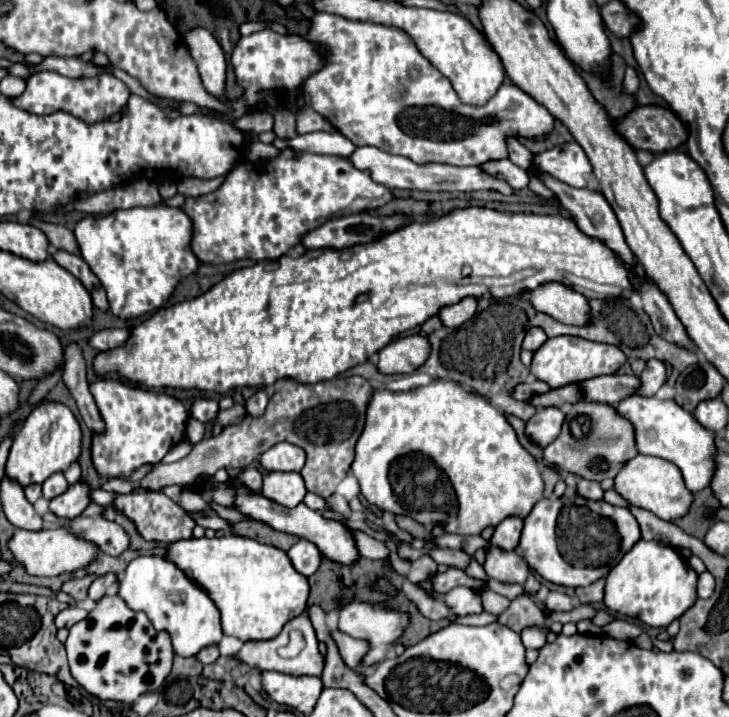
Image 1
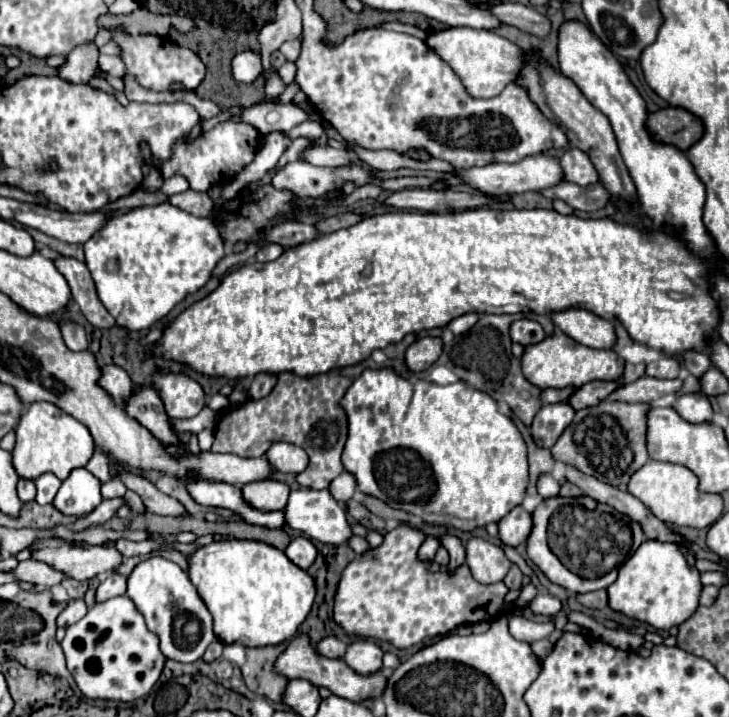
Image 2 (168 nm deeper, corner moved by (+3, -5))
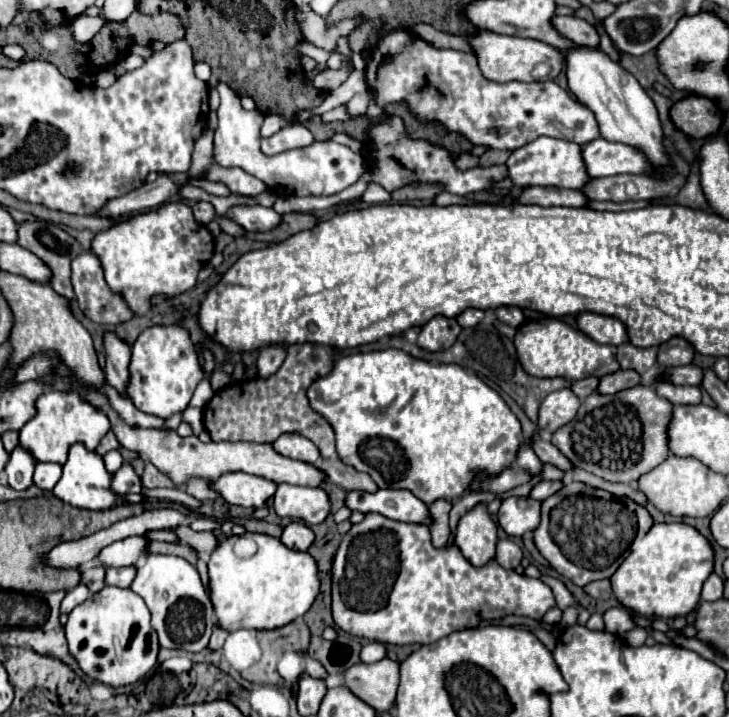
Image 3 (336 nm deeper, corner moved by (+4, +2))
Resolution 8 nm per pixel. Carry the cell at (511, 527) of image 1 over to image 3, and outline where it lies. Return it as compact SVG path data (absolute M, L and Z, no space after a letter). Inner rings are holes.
M506 498L498 512L498 524L508 536L522 536L540 522L540 502L532 498Z

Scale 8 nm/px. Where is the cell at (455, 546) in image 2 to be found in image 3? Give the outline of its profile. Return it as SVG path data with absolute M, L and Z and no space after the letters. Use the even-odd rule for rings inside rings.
M378 490L374 494L350 492L346 498L346 506L364 514L378 512L398 522L424 526L432 524L432 514L428 506L408 490Z

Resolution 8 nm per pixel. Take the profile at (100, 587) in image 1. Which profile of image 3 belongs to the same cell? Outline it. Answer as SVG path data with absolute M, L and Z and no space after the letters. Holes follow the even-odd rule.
M128 566L128 568L106 568L106 584L108 586L120 586L120 588L128 588L132 584L136 576L136 568Z

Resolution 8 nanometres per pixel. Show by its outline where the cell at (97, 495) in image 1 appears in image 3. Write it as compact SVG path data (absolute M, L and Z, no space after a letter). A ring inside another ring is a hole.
M118 450L108 452L108 454L104 456L104 464L106 464L108 474L116 474L116 472L120 470L120 466L122 466L122 456L120 456L120 452L118 452Z

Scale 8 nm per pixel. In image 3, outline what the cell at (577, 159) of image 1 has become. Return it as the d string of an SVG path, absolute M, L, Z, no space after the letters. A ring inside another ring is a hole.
M596 138L582 146L582 160L588 176L592 178L654 172L642 152L620 142L608 142L604 138Z

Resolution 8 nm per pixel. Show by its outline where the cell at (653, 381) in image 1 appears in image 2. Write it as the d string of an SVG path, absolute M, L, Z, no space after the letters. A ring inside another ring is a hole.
M661 357L659 361L653 361L647 365L647 375L657 379L675 379L681 371L681 365L675 357Z

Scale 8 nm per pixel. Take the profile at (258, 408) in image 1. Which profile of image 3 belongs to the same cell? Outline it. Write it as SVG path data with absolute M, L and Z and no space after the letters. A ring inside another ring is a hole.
M268 346L260 350L260 356L256 360L256 368L258 368L258 376L260 378L270 378L284 362L286 350L284 346Z

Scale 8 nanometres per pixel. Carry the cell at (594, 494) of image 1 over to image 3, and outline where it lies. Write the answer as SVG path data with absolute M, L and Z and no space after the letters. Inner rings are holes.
M542 480L542 482L538 482L534 488L532 488L532 492L530 492L530 498L534 498L534 500L546 500L548 496L552 496L552 494L556 494L558 490L562 490L564 488L564 482L560 480L560 482L552 482L552 480Z

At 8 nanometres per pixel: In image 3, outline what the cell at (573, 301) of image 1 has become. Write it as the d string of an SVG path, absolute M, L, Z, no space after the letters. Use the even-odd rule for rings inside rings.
M582 312L576 316L576 324L586 336L590 336L600 344L618 346L626 342L626 326L618 318L602 316L594 312Z

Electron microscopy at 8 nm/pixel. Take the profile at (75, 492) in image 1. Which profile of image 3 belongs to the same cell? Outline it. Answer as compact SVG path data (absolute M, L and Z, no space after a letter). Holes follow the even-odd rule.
M74 444L74 446L70 446L62 478L58 480L58 484L54 486L52 492L62 502L76 506L76 508L86 508L86 510L106 510L106 508L112 508L120 502L142 502L144 500L142 494L136 494L136 496L116 496L116 494L112 494L110 480L112 480L112 476L108 476L104 462L102 462L102 456L98 456L96 452L88 452L82 444Z

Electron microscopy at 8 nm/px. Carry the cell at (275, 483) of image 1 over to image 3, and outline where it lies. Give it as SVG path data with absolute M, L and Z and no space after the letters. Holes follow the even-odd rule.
M230 472L212 482L212 488L220 492L222 498L230 504L238 504L244 508L260 508L276 494L278 484L260 476Z

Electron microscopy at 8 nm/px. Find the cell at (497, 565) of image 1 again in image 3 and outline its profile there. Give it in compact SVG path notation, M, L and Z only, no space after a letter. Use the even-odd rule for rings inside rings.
M476 506L460 518L454 544L472 566L480 568L494 560L496 542L496 524L482 506Z

